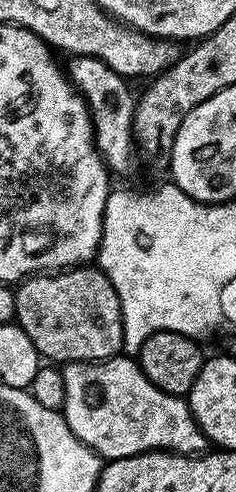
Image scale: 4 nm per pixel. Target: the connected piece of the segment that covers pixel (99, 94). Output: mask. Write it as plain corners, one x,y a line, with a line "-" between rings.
74,57
67,74
74,86
81,91
82,98
89,105
89,115
93,118
93,137
97,151
105,159
106,166
114,175
129,174
139,162
139,150
133,136
133,111
135,94
129,91
130,83
116,74
107,64
94,58

